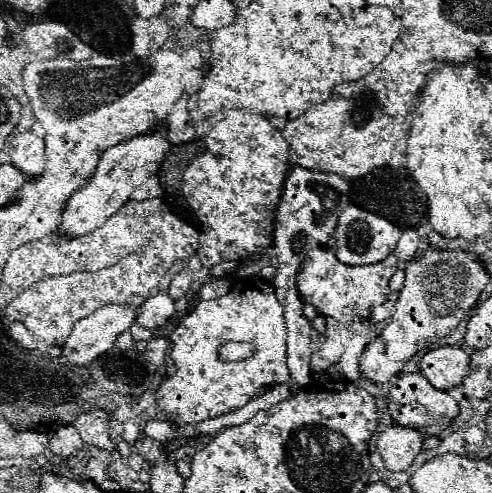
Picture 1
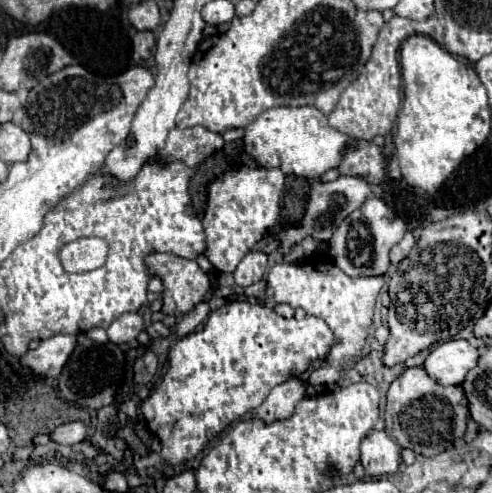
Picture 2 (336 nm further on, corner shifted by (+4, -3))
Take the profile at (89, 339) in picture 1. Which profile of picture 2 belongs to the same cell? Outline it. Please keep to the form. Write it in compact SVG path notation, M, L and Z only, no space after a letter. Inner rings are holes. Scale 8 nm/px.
M54 335L40 341L40 347L28 351L20 361L44 377L60 377L60 371L64 369L74 347L76 335Z

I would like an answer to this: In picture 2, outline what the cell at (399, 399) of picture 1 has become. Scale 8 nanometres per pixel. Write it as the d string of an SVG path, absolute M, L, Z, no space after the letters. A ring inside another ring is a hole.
M422 367L406 369L392 381L386 401L386 431L400 445L416 451L418 455L438 455L462 439L468 421L468 401L460 385L444 387L428 377Z

